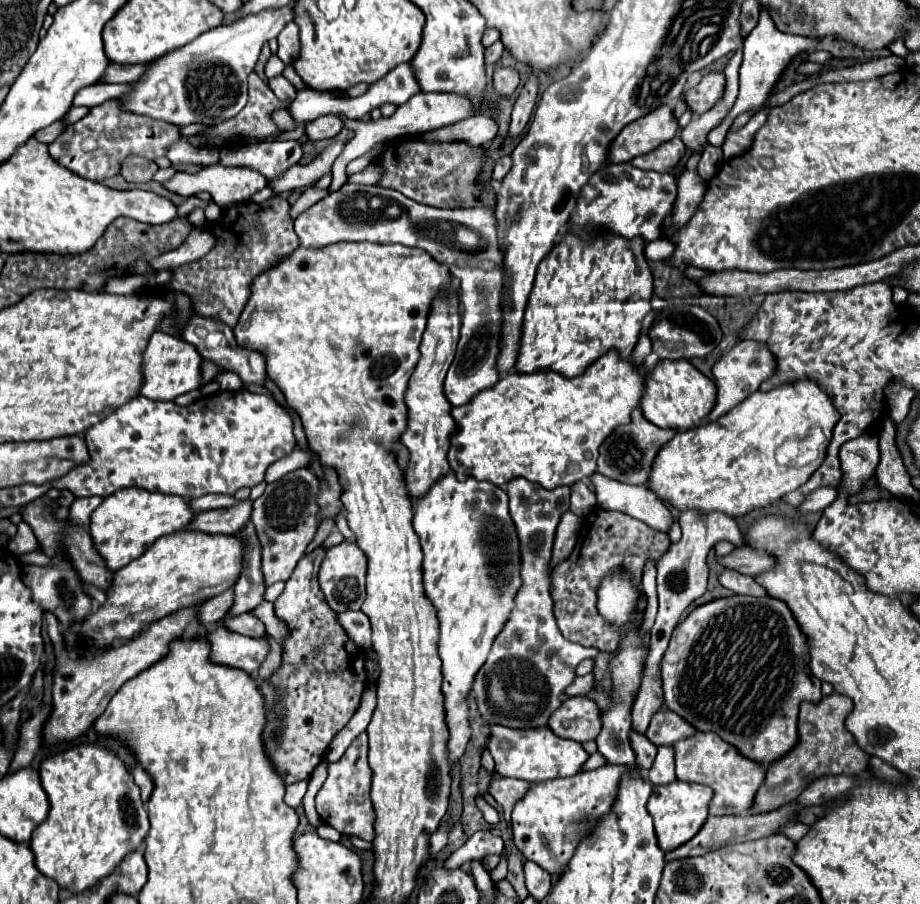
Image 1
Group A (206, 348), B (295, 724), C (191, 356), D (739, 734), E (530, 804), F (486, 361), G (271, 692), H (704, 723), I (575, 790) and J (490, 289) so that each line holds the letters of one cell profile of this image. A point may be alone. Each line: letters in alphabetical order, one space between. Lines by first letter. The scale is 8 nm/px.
A
B G
C
D H
E I
F J

